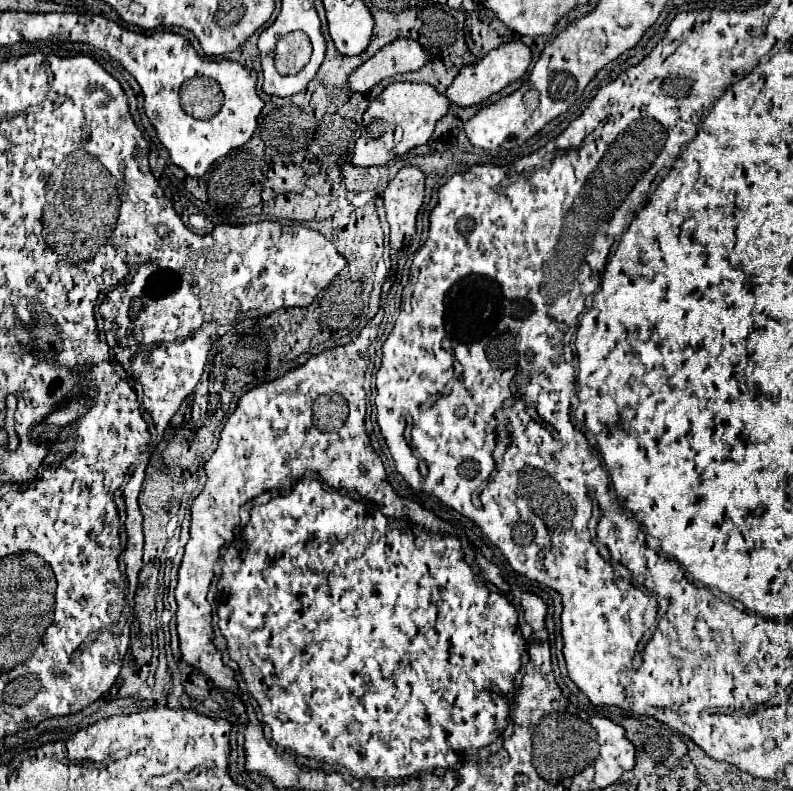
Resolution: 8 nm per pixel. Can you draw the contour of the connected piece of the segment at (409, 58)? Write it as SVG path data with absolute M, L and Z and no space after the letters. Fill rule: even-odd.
M399 38L399 40L391 42L389 46L381 48L367 62L363 62L349 76L349 88L351 88L351 92L369 92L383 78L389 78L389 76L401 74L401 72L419 70L421 66L429 64L431 60L433 60L431 52L425 50L417 40Z

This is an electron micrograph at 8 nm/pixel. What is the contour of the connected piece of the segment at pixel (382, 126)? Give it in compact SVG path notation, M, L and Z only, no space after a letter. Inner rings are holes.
M393 82L365 110L363 132L355 142L351 162L355 166L385 166L391 158L409 152L415 146L427 144L435 124L449 110L449 98L437 92L431 84Z

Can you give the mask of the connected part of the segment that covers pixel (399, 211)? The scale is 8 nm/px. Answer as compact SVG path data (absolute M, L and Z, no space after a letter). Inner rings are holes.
M405 166L385 190L385 212L391 226L391 250L401 252L405 238L417 232L417 212L425 200L425 174L417 166Z

